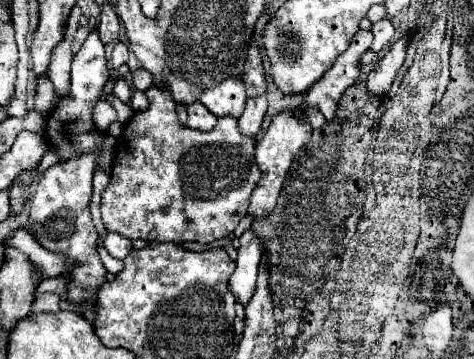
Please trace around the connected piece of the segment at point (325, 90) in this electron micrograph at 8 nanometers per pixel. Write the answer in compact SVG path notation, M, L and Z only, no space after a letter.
M359 29L355 33L349 49L335 59L333 67L315 85L311 85L311 89L305 95L303 105L299 107L299 113L303 113L311 105L317 105L321 109L321 113L325 115L325 119L331 121L333 113L337 109L337 101L341 99L343 91L357 81L359 59L369 49L371 41L373 41L371 31Z

